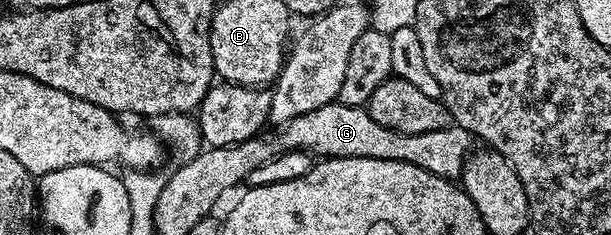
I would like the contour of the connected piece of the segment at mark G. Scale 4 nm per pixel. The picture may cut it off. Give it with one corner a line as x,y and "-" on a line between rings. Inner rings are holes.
331,101
323,108
315,108
315,112
307,112
303,116
295,116
295,120
285,122
276,127
273,142
278,151
304,150
306,154
326,158
374,158
375,160
399,160
407,164
415,164
427,172
440,178
460,179
461,170
465,167
465,159
474,149
475,142
468,130
462,126
451,124
447,128
439,128
435,132
419,132
418,134
400,134
391,128
383,128
383,124
375,124
371,120
368,109
360,106
344,106
339,101

